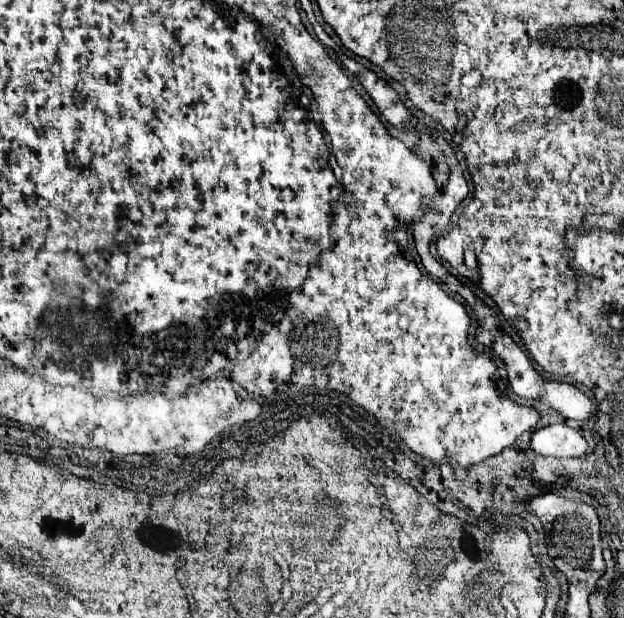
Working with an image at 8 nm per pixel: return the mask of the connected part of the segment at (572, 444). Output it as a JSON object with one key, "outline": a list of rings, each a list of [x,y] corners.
{"outline":[[[549,424],[533,432],[531,448],[543,456],[585,458],[591,450],[587,440],[567,424]]]}

